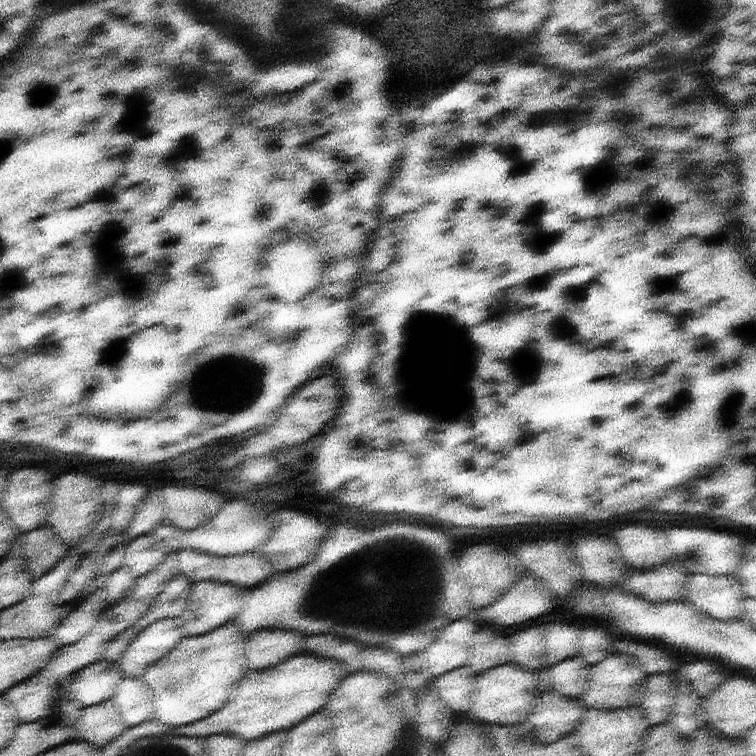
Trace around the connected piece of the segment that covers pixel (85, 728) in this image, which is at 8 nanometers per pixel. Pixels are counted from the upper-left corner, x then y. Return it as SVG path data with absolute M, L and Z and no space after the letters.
M106 702L102 706L86 708L84 718L78 720L76 728L80 730L80 738L98 746L106 746L108 742L118 738L128 726L120 710L112 702Z

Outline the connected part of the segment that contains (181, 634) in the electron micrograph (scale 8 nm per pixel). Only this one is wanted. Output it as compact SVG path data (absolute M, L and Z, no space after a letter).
M168 618L143 630L120 660L122 674L144 679L148 669L182 644L186 638L184 626L186 622L181 618Z

